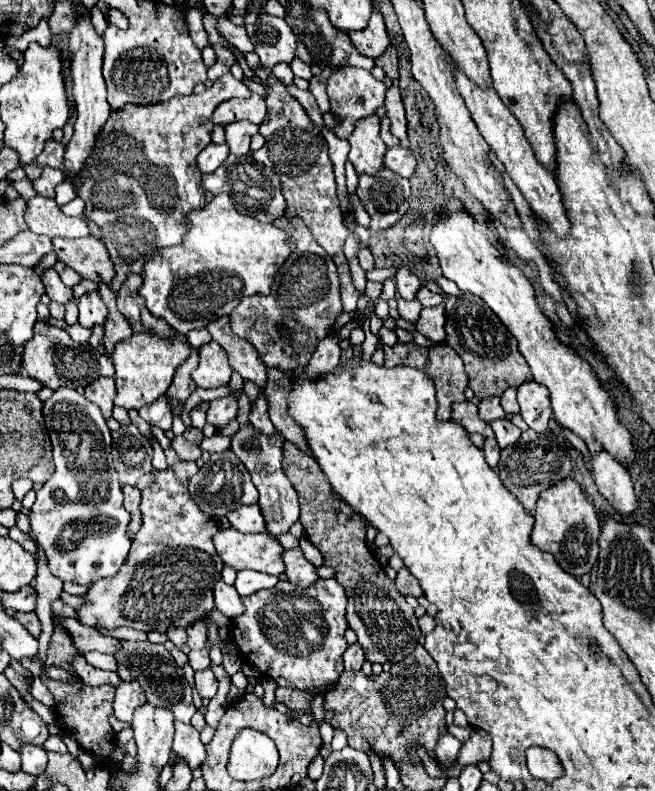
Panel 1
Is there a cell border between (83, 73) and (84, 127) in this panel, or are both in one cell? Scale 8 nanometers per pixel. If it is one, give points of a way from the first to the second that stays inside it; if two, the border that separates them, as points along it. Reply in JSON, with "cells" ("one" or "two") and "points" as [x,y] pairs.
{"cells":"one","points":[[89,101]]}

